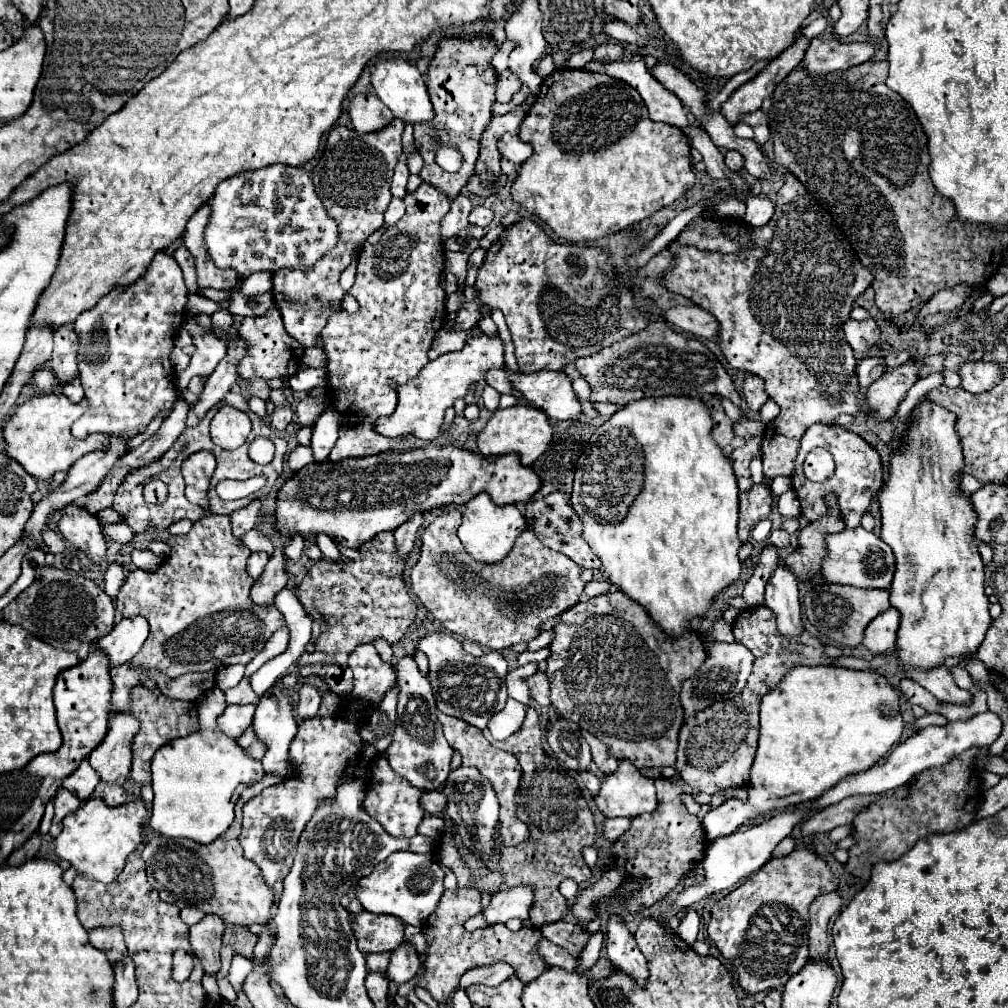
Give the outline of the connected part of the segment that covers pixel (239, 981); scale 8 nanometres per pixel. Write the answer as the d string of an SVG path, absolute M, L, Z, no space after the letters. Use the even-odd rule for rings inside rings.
M235 955L235 957L233 957L233 963L231 963L231 971L229 971L229 981L233 983L233 987L235 987L237 991L241 989L241 985L243 985L243 981L245 981L247 973L253 969L251 965L253 965L253 963L251 963L249 959L241 957L241 955Z

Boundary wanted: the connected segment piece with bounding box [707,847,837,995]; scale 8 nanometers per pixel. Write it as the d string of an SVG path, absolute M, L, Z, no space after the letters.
M803 847L789 857L767 861L765 867L713 905L707 937L733 965L737 983L745 993L783 989L789 977L805 967L809 961L809 907L817 895L835 889L837 877L825 859Z

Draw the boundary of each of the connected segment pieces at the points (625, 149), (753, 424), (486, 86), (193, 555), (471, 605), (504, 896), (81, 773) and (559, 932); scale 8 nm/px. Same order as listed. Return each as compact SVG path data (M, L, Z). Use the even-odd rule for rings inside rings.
M559 69L555 73L551 73L549 77L545 77L541 91L535 99L535 103L531 105L529 113L525 115L521 129L519 129L519 137L527 143L533 145L533 155L521 165L519 175L515 179L515 183L511 185L511 195L515 199L515 203L519 203L525 211L529 211L531 215L537 215L541 221L545 221L561 239L569 241L569 243L579 243L579 241L595 241L599 237L629 229L631 225L647 219L649 215L653 215L655 211L671 205L677 197L681 197L685 191L689 191L695 185L695 173L693 173L693 163L691 163L691 147L687 143L687 137L683 135L681 129L665 125L665 123L655 123L649 119L647 111L645 111L645 103L641 99L641 95L627 83L613 79L605 73L591 73L585 69Z
M741 419L739 423L735 423L735 435L739 439L749 439L753 435L761 435L763 433L763 423L757 423L757 421L751 421L751 419Z
M479 35L471 39L441 37L435 55L429 61L427 89L433 103L435 117L429 123L415 123L415 147L423 157L421 179L445 191L449 199L459 195L473 175L475 161L479 157L479 141L485 127L491 121L491 107L495 103L497 73L491 65L499 43L491 35ZM441 145L453 145L463 153L463 165L457 173L447 173L435 163L435 149Z
M207 515L193 523L187 535L171 535L167 543L171 545L171 555L161 563L161 567L153 573L145 573L141 569L131 571L115 599L117 611L123 618L141 615L149 621L149 637L131 663L135 667L157 669L169 677L179 677L189 671L203 673L221 665L247 665L255 657L253 653L261 651L269 637L285 625L285 619L275 607L257 607L249 599L249 591L255 581L249 579L245 565L251 551L233 537L231 519L225 515Z
M445 509L443 515L439 515L425 531L423 531L423 547L421 557L411 571L411 583L413 591L419 597L419 601L425 605L427 611L431 611L445 629L451 633L457 633L461 637L467 637L483 647L489 649L505 649L519 641L531 641L535 639L543 623L555 615L561 615L569 607L575 607L579 603L579 597L585 589L585 583L581 581L579 573L581 567L573 563L567 555L561 555L559 551L553 551L545 547L537 535L531 529L525 529L517 543L513 545L513 551L497 565L485 567L485 563L477 563L475 559L469 559L469 553L465 551L463 543L459 541L457 530L462 522L462 515L457 509Z
M517 885L515 889L499 891L491 897L483 911L489 923L507 923L509 919L529 919L533 905L533 889L529 885Z
M83 759L81 765L79 765L79 769L75 773L71 773L63 781L63 787L67 791L71 791L73 795L77 795L81 799L81 803L87 803L91 799L91 795L93 795L93 789L97 787L97 783L99 783L99 775L89 765L89 761Z
M597 917L597 919L593 919L593 921L589 923L589 931L587 931L587 933L581 931L581 927L579 927L577 923L565 921L565 919L563 919L563 921L555 921L555 923L545 923L545 925L541 925L539 931L541 931L541 935L543 935L545 939L549 939L549 941L553 941L555 945L567 949L569 953L579 955L579 953L583 951L583 947L587 945L591 933L595 933L595 931L599 931L599 929L601 929L601 919Z

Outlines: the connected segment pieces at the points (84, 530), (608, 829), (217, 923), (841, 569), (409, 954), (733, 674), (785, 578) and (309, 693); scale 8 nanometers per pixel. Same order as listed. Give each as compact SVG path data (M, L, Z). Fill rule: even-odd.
M69 503L69 507L63 509L63 515L57 527L59 527L59 533L71 545L79 547L95 563L99 563L105 557L107 545L101 533L99 519L95 515L89 515L89 511L85 511L81 505Z
M617 817L617 819L605 819L603 821L603 837L609 841L615 841L617 837L621 837L627 829L629 829L631 819L629 817Z
M205 915L197 925L189 927L189 943L195 949L205 973L215 975L221 967L219 949L225 923L217 915Z
M863 527L845 529L841 533L827 535L827 555L821 561L821 577L827 583L843 583L843 585L855 585L855 587L873 587L873 589L889 589L891 579L895 573L895 557L891 553L891 547L881 541L871 531L865 531Z
M403 941L393 953L391 953L391 963L387 969L387 977L393 979L397 985L409 981L415 977L419 969L419 957L417 951L411 943Z
M715 643L709 653L707 653L707 661L701 665L701 669L683 683L681 689L681 705L685 709L685 717L689 717L691 713L699 713L705 707L713 705L715 701L721 701L725 697L733 699L735 695L739 695L747 683L747 677L751 675L753 669L753 653L741 645L741 643Z
M779 561L765 587L765 605L773 609L781 635L799 635L803 631L797 577Z
M303 683L303 687L299 689L297 715L301 719L315 717L317 711L319 711L319 703L321 703L321 695L317 695L317 687L313 687L311 683Z

